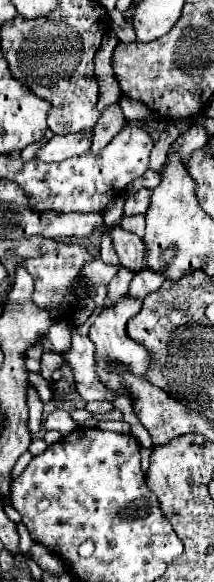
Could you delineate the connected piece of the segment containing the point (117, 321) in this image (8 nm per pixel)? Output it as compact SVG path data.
M124 296L124 298L120 298L114 306L104 308L104 310L98 314L96 322L92 324L92 328L90 328L90 340L94 342L94 348L96 348L96 350L94 350L94 356L96 356L96 380L98 380L106 390L110 390L116 398L118 398L118 396L128 396L128 398L132 398L132 394L130 394L130 390L126 388L124 372L112 372L112 368L114 368L114 366L124 366L128 374L132 374L132 376L136 376L136 378L144 378L144 376L146 376L146 370L148 370L148 366L150 366L150 362L152 362L150 352L146 352L146 348L144 348L142 344L134 342L134 340L128 336L128 332L126 332L126 322L140 312L140 306L142 306L142 300L134 300L134 298Z

